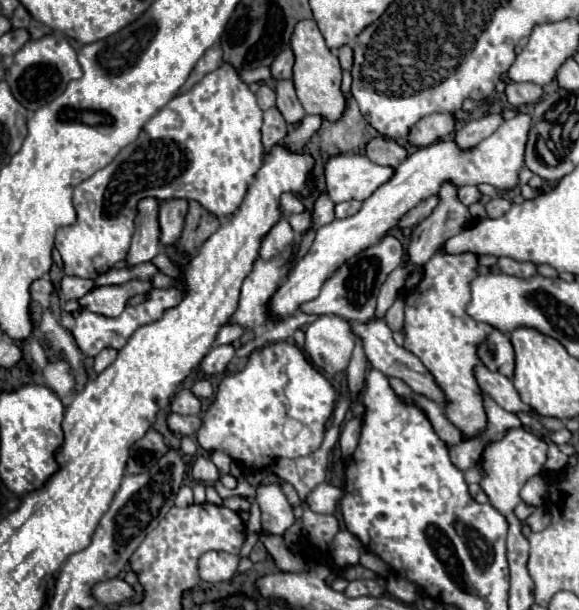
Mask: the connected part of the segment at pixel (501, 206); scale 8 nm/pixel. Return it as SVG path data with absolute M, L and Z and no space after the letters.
M497 196L497 198L493 198L493 200L487 202L487 216L489 216L489 218L499 218L499 216L505 214L509 208L511 208L511 202L505 200L505 198L501 198L501 196Z

